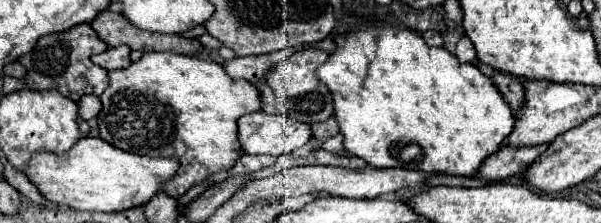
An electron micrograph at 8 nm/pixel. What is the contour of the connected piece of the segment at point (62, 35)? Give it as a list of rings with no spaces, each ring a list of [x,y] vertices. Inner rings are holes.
[[[78,24],[70,30],[42,36],[32,52],[24,54],[20,62],[26,66],[26,86],[30,90],[58,90],[66,98],[78,102],[84,94],[100,96],[108,88],[108,72],[92,64],[90,56],[104,52],[108,46],[98,38],[90,24]]]

